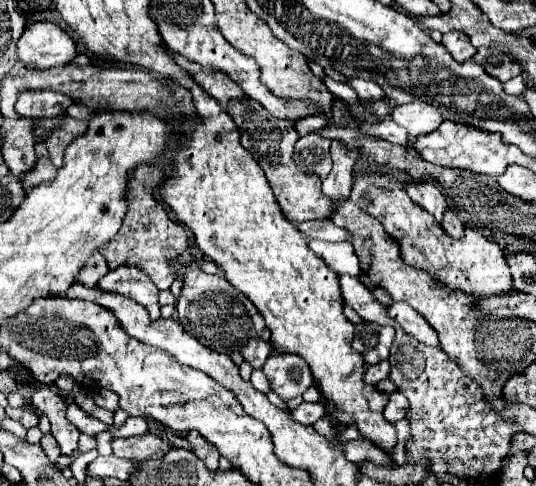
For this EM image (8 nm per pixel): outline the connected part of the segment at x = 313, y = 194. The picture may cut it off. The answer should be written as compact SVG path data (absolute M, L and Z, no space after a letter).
M246 97L244 101L232 101L230 117L234 119L240 135L244 137L244 147L266 173L272 193L278 199L278 205L282 207L288 221L302 223L310 219L328 219L334 213L336 201L328 199L322 193L320 177L304 175L292 161L294 143L298 141L294 125L288 125L288 121L276 121L274 117L268 117L268 113L264 113L264 109L260 109L260 105L256 105L256 101L252 101L250 97Z

